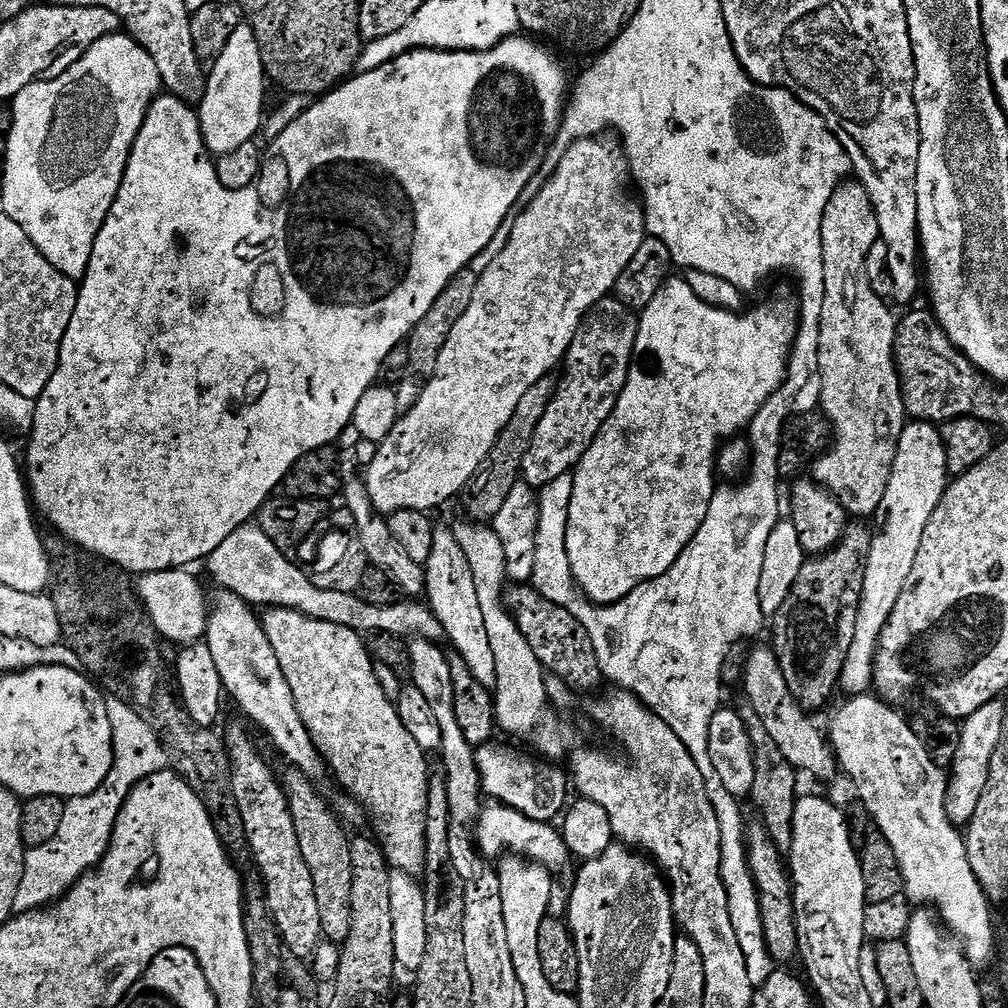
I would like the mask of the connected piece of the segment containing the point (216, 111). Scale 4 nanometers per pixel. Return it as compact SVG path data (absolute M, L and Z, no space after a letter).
M239 23L224 51L211 65L206 76L204 98L198 105L200 134L205 148L213 157L230 154L257 139L256 131L264 120L264 84L264 63L256 35L250 24Z

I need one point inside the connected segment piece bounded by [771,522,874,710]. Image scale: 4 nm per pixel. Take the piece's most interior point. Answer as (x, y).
(811, 636)

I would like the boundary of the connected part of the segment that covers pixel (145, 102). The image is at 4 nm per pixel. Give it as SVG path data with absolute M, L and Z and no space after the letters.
M113 34L103 36L94 46L83 49L81 60L76 60L61 76L53 75L53 80L41 78L36 83L26 86L21 90L12 101L12 129L8 132L8 149L4 152L4 204L2 210L30 238L32 245L52 263L63 276L67 276L73 282L83 280L84 275L88 273L90 258L94 250L94 242L102 230L105 218L112 212L118 190L124 181L128 159L132 153L134 142L138 138L138 130L142 130L142 122L148 117L148 112L152 108L152 103L156 97L161 95L162 85L158 68L154 62L146 58L146 53L141 44L136 43L131 36L127 34Z

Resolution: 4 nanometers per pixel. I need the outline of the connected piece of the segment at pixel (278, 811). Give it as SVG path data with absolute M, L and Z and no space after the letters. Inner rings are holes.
M232 728L226 735L228 763L232 767L232 798L236 802L236 810L244 823L244 839L247 847L252 847L252 856L260 867L259 879L262 881L264 895L268 897L268 909L272 912L272 921L280 932L280 937L289 952L297 958L305 958L322 944L320 919L318 918L318 898L314 898L314 882L310 878L310 866L306 866L306 858L302 858L302 850L298 846L298 834L294 830L292 815L288 809L288 799L278 776L268 769L266 761L260 757L256 744L240 728ZM296 888L296 900L290 898Z

